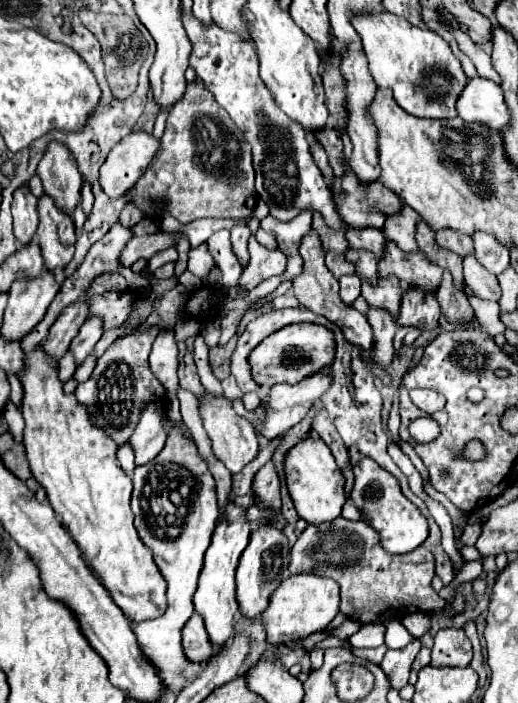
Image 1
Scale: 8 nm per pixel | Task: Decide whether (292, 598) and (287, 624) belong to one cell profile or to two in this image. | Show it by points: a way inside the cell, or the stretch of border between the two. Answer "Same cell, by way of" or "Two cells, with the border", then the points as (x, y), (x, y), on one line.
Same cell, by way of (290, 612)

